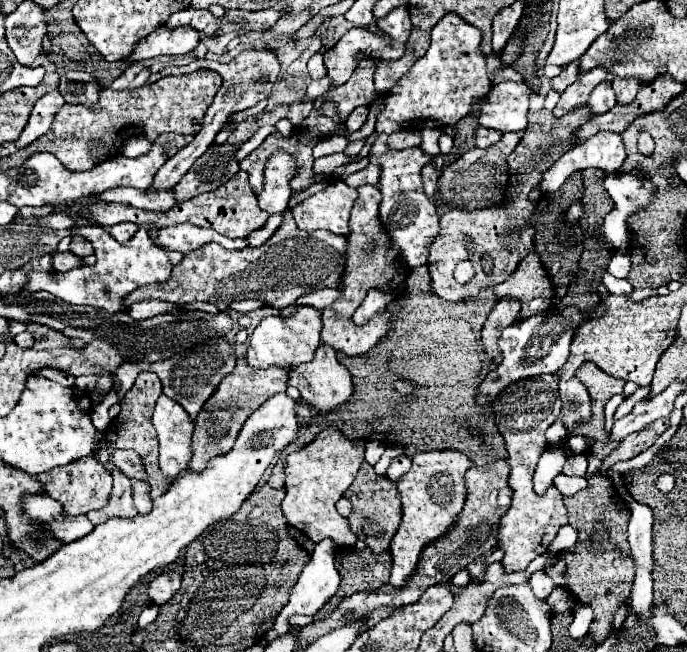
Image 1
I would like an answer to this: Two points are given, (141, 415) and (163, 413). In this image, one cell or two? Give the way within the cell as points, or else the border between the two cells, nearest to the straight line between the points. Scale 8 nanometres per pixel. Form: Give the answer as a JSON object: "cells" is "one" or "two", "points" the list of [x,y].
{"cells":"two","points":[[163,393],[156,402],[152,423],[159,442],[160,470],[164,476],[174,480]]}

